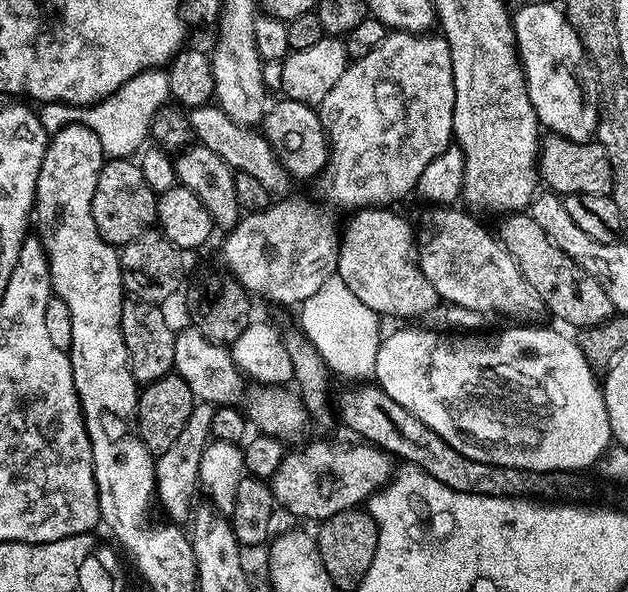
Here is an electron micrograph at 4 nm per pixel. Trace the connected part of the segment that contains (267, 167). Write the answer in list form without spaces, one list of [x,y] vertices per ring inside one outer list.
[[[213,102],[190,108],[188,114],[194,137],[203,146],[207,146],[207,150],[215,150],[215,154],[219,154],[219,158],[223,158],[223,162],[227,162],[234,173],[251,174],[272,194],[288,193],[285,191],[288,190],[289,184],[291,185],[290,174],[281,165],[273,148],[265,141],[265,137],[260,131],[248,130],[231,122],[231,118],[227,118],[227,114],[223,114],[223,110]]]

